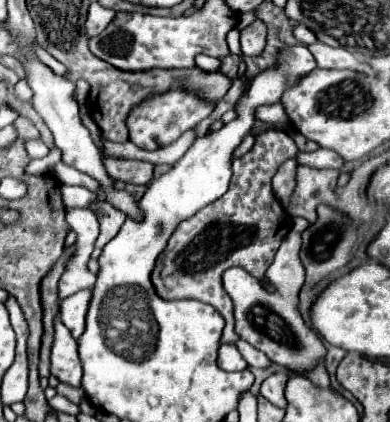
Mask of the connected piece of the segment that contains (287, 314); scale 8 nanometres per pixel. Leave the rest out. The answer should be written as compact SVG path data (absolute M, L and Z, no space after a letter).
M230 268L224 272L224 288L234 302L234 318L236 318L236 334L250 342L254 348L262 350L272 362L302 374L308 368L314 368L318 360L326 356L326 348L318 340L318 336L304 324L298 310L298 292L300 288L278 288L278 292L266 292L258 280L254 280L242 268Z

